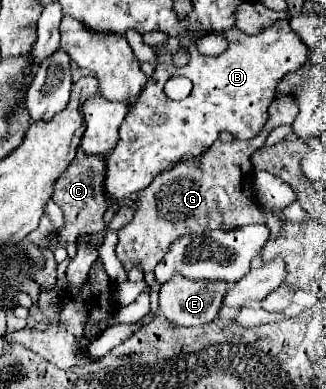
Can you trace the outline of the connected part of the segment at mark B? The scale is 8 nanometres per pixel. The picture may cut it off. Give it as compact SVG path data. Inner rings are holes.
M286 19L276 21L258 35L246 35L240 29L224 31L224 35L228 49L222 55L200 55L196 43L192 43L188 47L188 65L184 67L172 63L172 53L180 49L179 37L169 37L166 47L156 51L156 71L148 79L142 99L134 103L134 109L130 107L120 127L118 145L106 155L104 193L108 195L110 207L146 189L156 175L170 171L180 161L202 155L224 131L236 139L256 137L268 119L268 105L276 95L278 81L306 61L308 49ZM176 75L188 77L194 85L192 93L182 101L174 101L164 93L166 81Z

